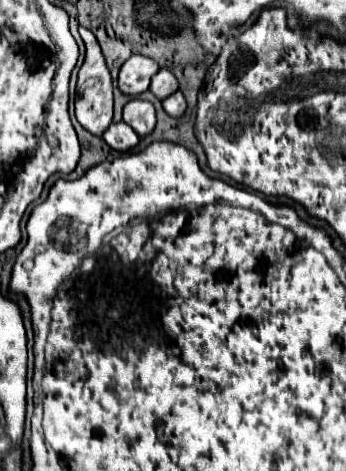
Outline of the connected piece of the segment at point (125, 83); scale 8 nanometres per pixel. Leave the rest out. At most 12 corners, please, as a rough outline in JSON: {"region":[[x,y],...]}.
{"region":[[131,55],[119,71],[121,93],[147,91],[159,65],[145,55]]}

